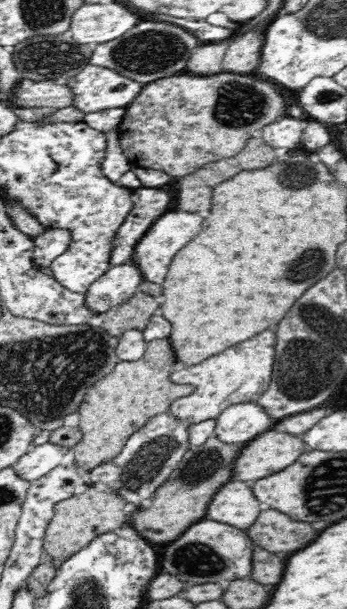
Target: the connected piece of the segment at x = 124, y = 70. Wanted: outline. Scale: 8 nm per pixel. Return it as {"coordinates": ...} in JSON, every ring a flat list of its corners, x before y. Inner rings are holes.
{"coordinates":[[140,20,122,37,94,46,90,64,112,69,124,77,147,84,184,71,186,61,196,51,196,47,198,39,183,28,154,20]]}

